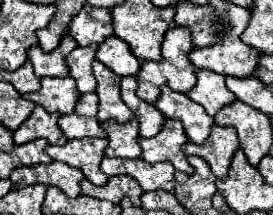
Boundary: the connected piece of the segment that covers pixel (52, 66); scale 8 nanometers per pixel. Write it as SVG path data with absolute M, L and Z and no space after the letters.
M65 34L61 38L61 46L57 46L57 50L53 52L43 52L39 46L31 46L29 48L29 60L35 68L35 74L39 78L43 76L69 76L69 68L65 64L65 56L77 46L77 42L73 42L73 38L69 34Z

